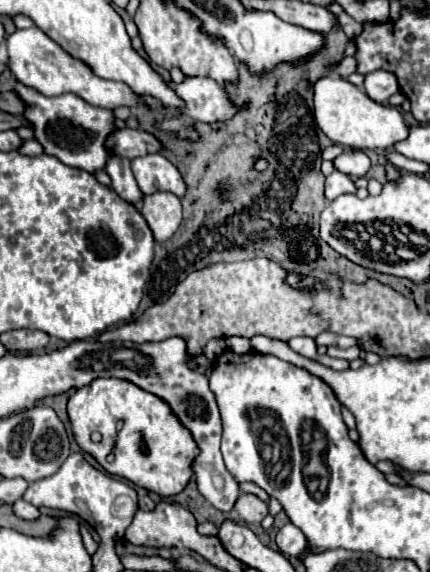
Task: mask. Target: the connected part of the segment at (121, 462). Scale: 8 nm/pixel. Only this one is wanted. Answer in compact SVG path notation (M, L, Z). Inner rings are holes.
M121 378L93 380L93 384L79 388L69 398L67 412L75 442L109 474L121 476L163 498L183 492L193 478L193 460L199 456L195 438L163 398L137 384ZM111 450L115 450L113 458L109 458Z

